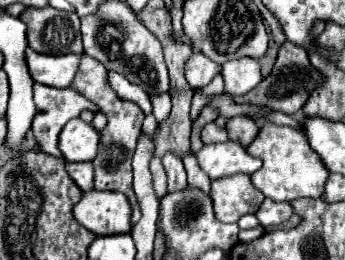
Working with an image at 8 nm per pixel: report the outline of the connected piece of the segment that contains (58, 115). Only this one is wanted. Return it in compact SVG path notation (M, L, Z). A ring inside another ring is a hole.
M40 83L34 85L34 103L38 107L38 115L34 117L32 133L46 153L62 159L64 155L58 151L58 135L62 127L86 109L100 113L96 103L84 99L84 95L76 93L74 89L54 89Z

